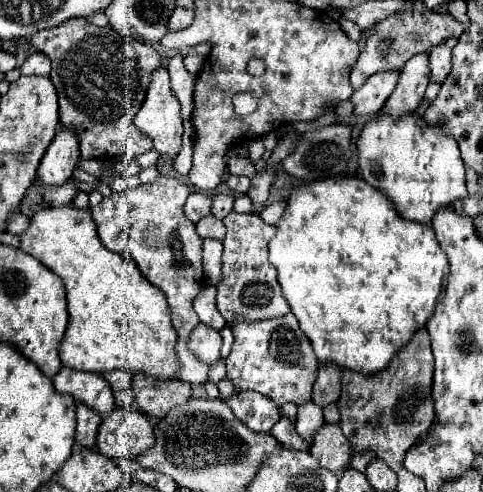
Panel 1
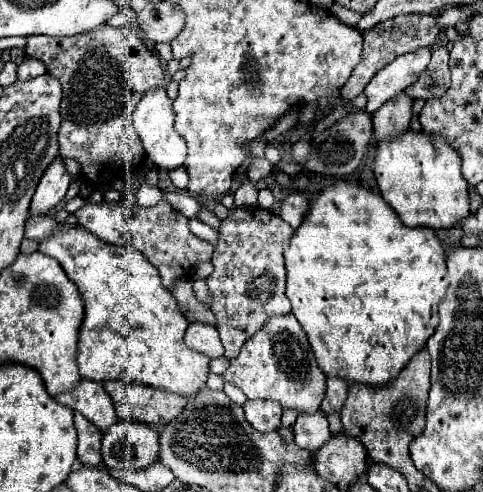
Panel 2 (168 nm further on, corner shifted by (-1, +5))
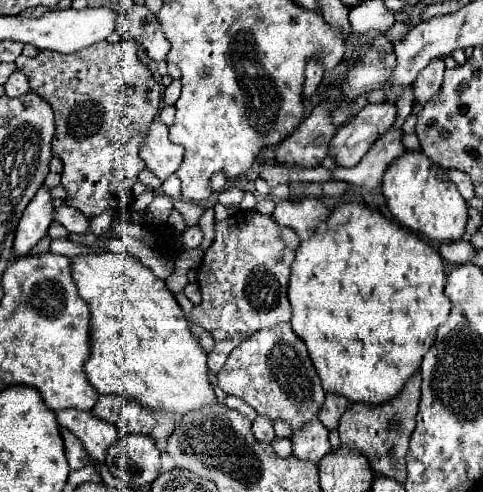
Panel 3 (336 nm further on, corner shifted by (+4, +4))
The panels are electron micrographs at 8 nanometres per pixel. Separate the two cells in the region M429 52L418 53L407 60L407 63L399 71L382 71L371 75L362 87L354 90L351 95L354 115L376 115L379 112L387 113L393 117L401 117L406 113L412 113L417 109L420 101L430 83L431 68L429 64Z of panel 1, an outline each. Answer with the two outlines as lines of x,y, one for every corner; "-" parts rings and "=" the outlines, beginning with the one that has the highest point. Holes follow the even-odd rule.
423,52
407,60
398,71
397,86
387,98
382,112
398,118
417,109
430,83
429,58
429,52
=
382,71
371,75
351,95
354,115
376,115
382,112
387,98
397,86
398,71

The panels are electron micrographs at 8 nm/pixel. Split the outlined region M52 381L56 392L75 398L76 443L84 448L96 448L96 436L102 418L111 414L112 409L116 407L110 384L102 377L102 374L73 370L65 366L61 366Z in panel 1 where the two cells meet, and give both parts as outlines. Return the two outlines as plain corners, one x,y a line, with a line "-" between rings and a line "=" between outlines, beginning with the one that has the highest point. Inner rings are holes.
61,366
52,381
56,392
72,396
76,404
87,405
102,417
111,414
116,407
111,386
102,374
=
76,404
76,443
84,448
96,448
98,427
102,416
95,409
84,404

